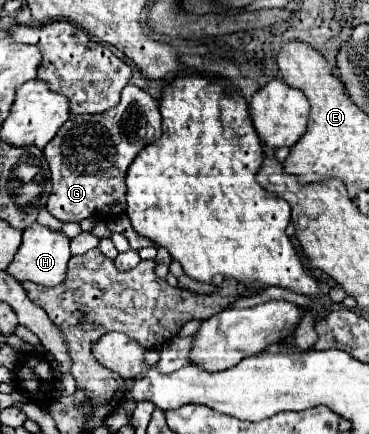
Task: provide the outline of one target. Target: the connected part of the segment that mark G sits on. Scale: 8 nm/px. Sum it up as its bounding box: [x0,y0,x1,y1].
[44,84,162,224]

